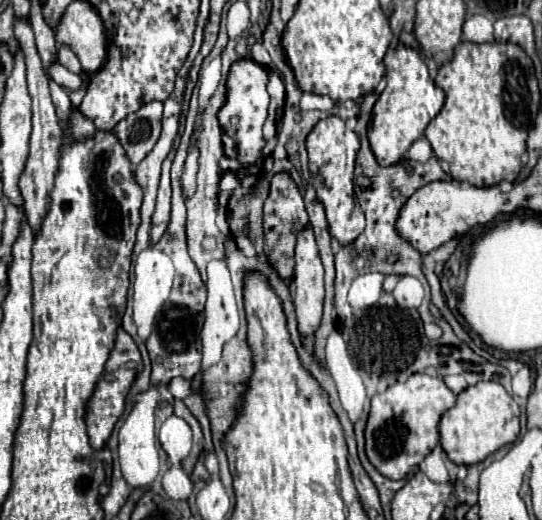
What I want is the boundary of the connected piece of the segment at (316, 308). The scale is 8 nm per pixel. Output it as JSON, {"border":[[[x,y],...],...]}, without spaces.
{"border":[[[311,224],[297,234],[295,246],[295,308],[301,334],[313,336],[323,310],[323,264],[317,252]]]}

